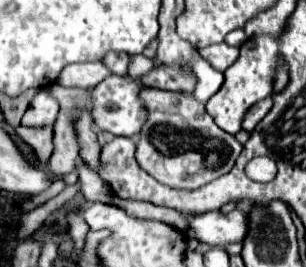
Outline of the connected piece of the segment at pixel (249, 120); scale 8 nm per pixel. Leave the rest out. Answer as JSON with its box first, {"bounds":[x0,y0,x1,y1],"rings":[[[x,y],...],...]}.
{"bounds":[242,96,272,132],"rings":[[[268,96],[268,98],[264,98],[264,100],[260,100],[256,106],[252,106],[252,110],[248,110],[248,114],[244,116],[244,122],[242,122],[242,128],[244,130],[248,130],[248,132],[252,132],[254,128],[256,128],[256,124],[268,114],[268,110],[272,108],[272,98]]]}

